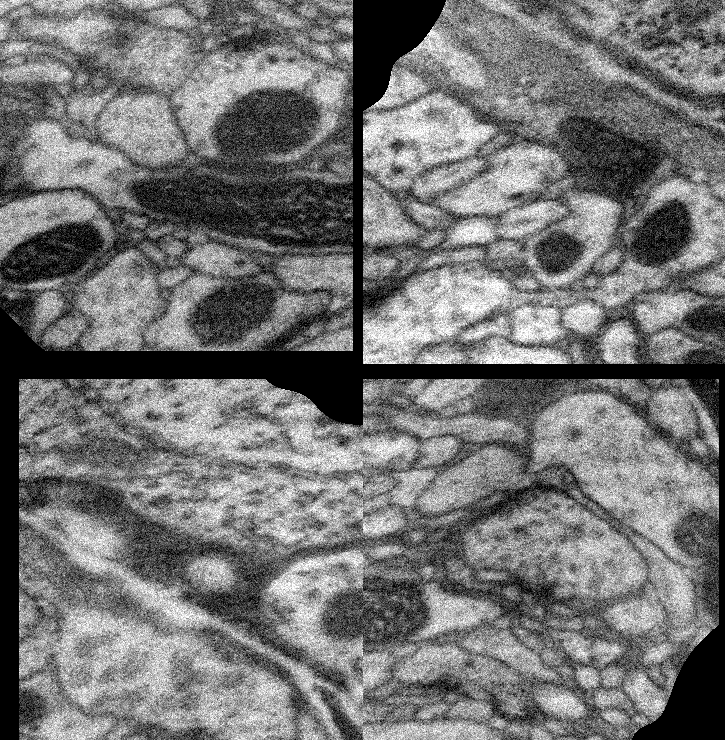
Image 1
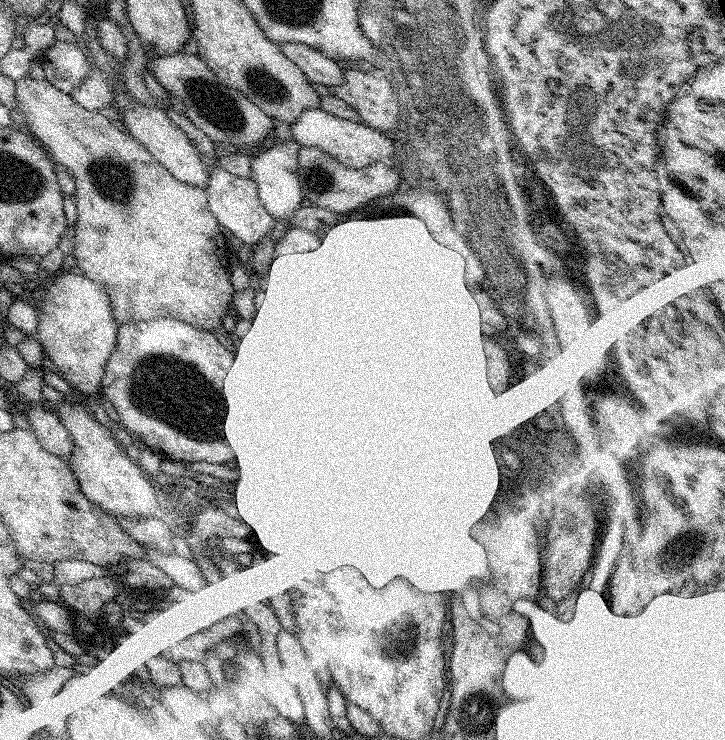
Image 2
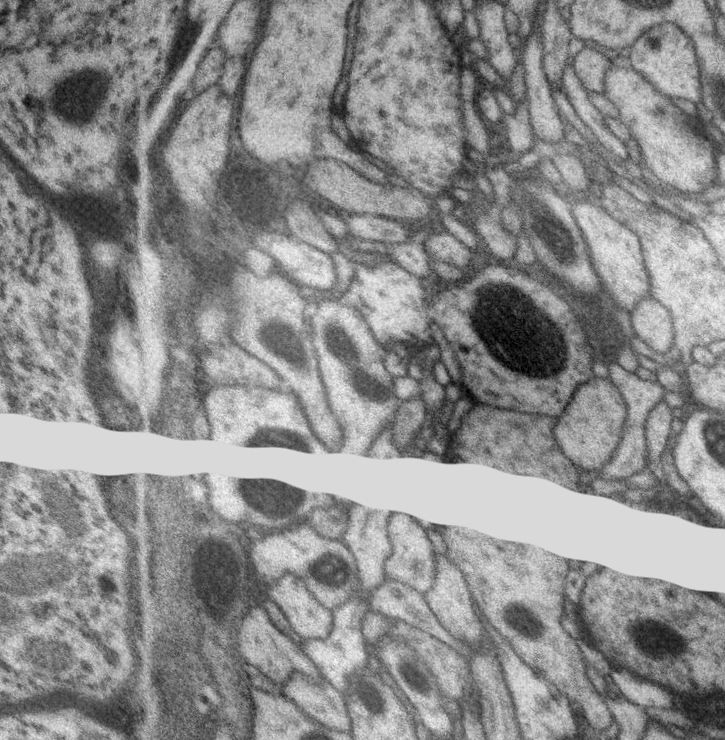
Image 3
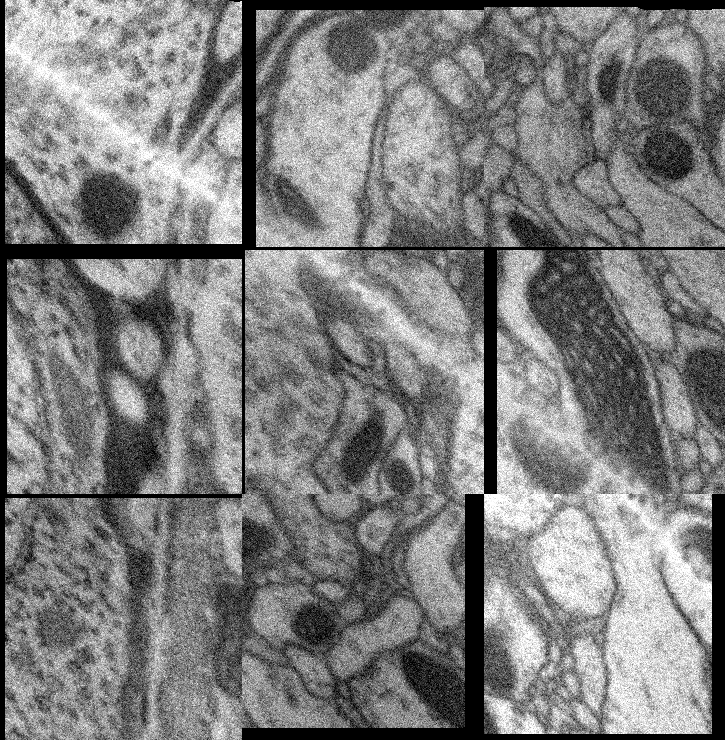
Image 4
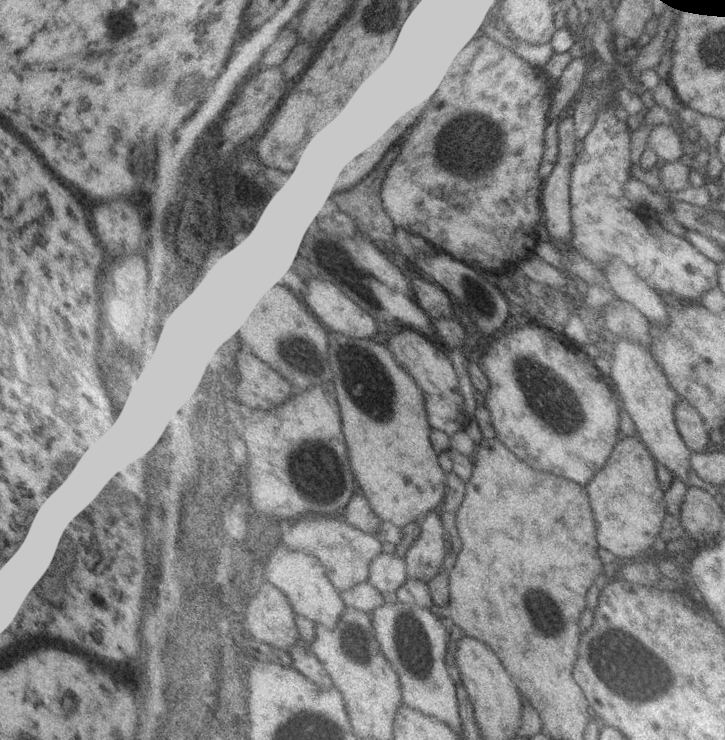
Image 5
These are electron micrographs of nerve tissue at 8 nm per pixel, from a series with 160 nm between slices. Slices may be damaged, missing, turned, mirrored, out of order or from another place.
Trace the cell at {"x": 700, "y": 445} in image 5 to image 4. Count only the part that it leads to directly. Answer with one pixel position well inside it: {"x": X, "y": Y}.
{"x": 677, "y": 402}

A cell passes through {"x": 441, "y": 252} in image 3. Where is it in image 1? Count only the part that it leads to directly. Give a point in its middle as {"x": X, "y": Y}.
{"x": 385, "y": 522}

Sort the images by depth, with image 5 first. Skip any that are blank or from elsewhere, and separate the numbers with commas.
5, 2, 3, 1, 4

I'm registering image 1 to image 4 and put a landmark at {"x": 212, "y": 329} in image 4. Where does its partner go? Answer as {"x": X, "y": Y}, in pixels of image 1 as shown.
{"x": 198, "y": 650}

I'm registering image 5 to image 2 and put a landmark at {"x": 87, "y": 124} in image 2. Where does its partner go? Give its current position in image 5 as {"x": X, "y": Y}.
{"x": 540, "y": 682}

